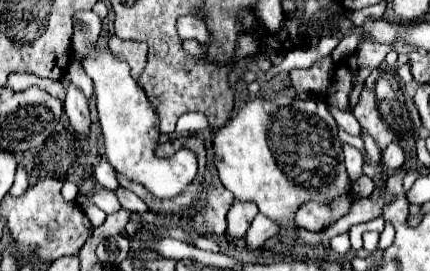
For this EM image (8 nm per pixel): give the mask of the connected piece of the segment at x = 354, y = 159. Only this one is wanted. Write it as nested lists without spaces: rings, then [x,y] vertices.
[[[343,145],[343,157],[351,181],[357,181],[357,177],[361,177],[361,171],[363,171],[363,155],[361,155],[361,151],[351,147],[351,145]]]

